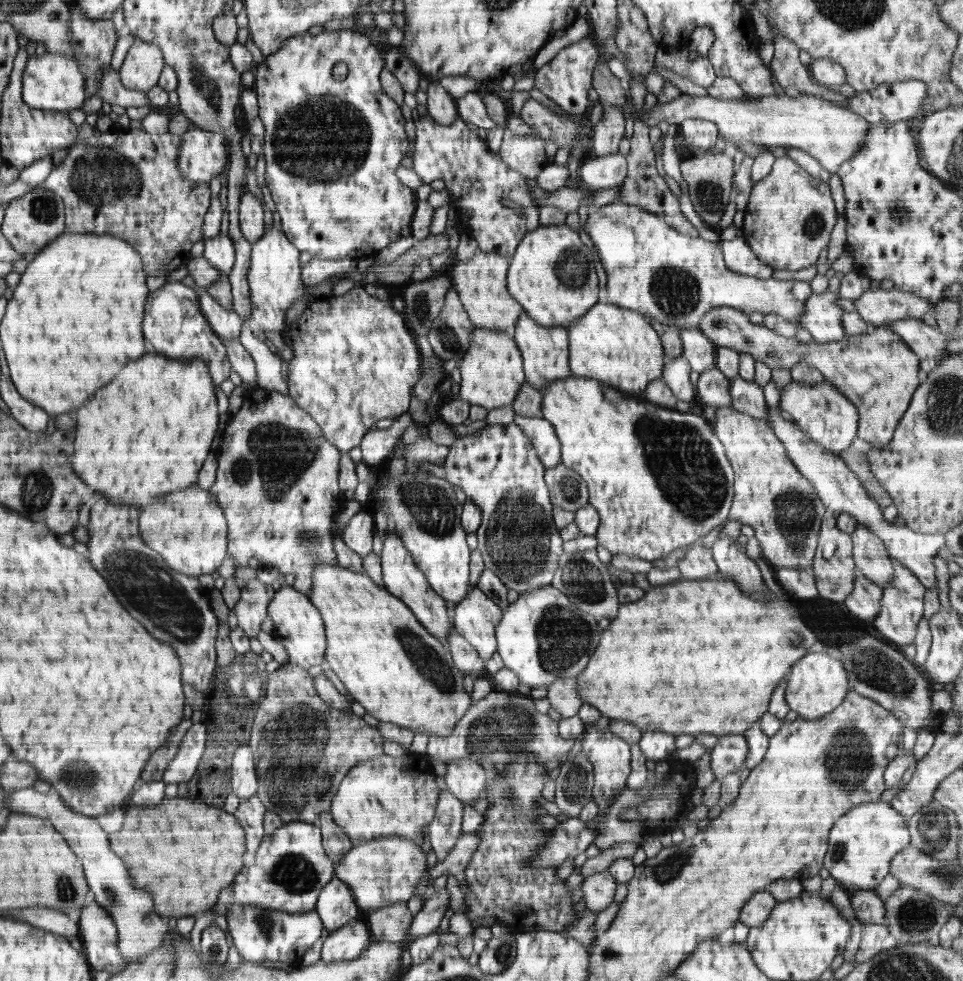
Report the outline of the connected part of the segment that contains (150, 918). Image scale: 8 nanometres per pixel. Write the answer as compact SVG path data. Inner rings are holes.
M33 787L7 792L5 806L12 813L29 814L54 820L54 828L58 828L58 832L62 832L66 836L66 840L70 844L74 844L74 852L78 852L78 856L82 858L82 864L84 864L89 890L96 894L95 901L111 914L111 919L117 928L119 955L123 956L128 963L137 962L149 952L154 952L159 946L167 944L172 930L168 927L165 916L158 916L154 912L154 900L152 900L150 892L136 890L132 886L128 868L112 852L112 848L108 844L110 836L100 827L96 817L89 817L78 811L73 811L73 808L66 804L60 794L54 792L53 789L48 794L42 794L42 792L34 790Z

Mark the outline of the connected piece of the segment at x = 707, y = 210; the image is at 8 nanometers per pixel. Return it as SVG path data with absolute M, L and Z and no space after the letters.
M706 153L702 156L686 158L680 163L684 180L688 183L689 198L696 214L709 227L717 229L726 205L732 198L734 180L734 159L725 153Z

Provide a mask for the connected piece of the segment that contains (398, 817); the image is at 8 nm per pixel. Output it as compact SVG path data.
M406 752L406 756L383 755L374 760L364 761L354 766L342 779L338 792L332 800L331 815L340 828L350 837L353 846L379 839L380 837L401 836L411 840L420 848L424 844L427 828L434 818L441 790L436 784L436 774L425 755Z

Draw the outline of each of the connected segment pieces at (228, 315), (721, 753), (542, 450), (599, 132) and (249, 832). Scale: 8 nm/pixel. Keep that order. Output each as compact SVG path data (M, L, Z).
M198 289L198 300L202 315L206 317L211 329L221 340L239 340L242 330L242 319L234 311L234 306L224 309L206 292Z
M743 734L719 737L711 750L710 766L715 778L723 780L728 774L739 772L748 753L747 747L746 736Z
M515 414L513 422L520 426L530 439L546 469L561 462L561 444L549 420L544 417L528 418Z
M607 106L602 119L592 129L589 158L618 153L618 144L625 136L626 118L622 108Z
M258 795L247 799L241 799L236 811L238 820L244 826L246 836L246 860L252 860L262 840L265 838L263 820L266 807L262 804Z

